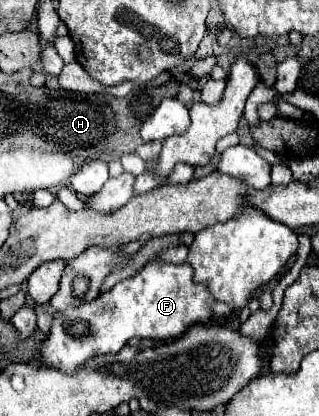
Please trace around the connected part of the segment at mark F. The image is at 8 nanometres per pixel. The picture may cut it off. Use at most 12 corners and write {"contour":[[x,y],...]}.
{"contour":[[150,261],[56,311],[44,367],[74,375],[132,337],[178,339],[214,301],[188,263]]}

